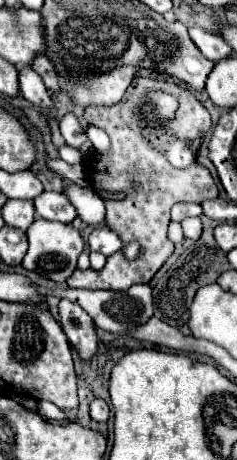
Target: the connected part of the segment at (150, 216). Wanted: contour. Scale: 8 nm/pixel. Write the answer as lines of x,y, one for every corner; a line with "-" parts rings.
136,77
132,81
132,87
124,93
122,101
112,107
90,107
84,109
84,117
88,123
104,129
112,141
112,153
110,155
98,155
92,153
86,169
88,169
88,179
92,183
98,183
106,191
124,191
126,199
124,201
108,201
106,205
106,223
110,229
114,229
124,243
138,241
142,245
140,255
136,261
126,261
122,251
114,253
108,257
106,265
96,271
96,269
86,269
80,271
76,269
70,279
66,281
68,287
82,287
82,289
110,289
110,291
126,291
130,285
136,283
148,283
156,271
162,267
162,263
172,255
174,247
170,247
170,239
166,235
168,223
170,223
170,209
174,203
190,201
190,203
202,203
204,199
214,199
218,197
218,187
208,173
206,167
192,163
188,169
174,169
162,153
154,151
154,147
148,141
140,139
140,129
138,121
134,121
134,109
136,103
142,99
142,95
148,89
162,89
172,93
180,107
176,113
176,119
170,121
170,127
176,137
184,139
192,149
198,149
202,145
202,137
210,131
210,113
204,109
204,105
184,87
168,81
158,81
158,79
144,79

